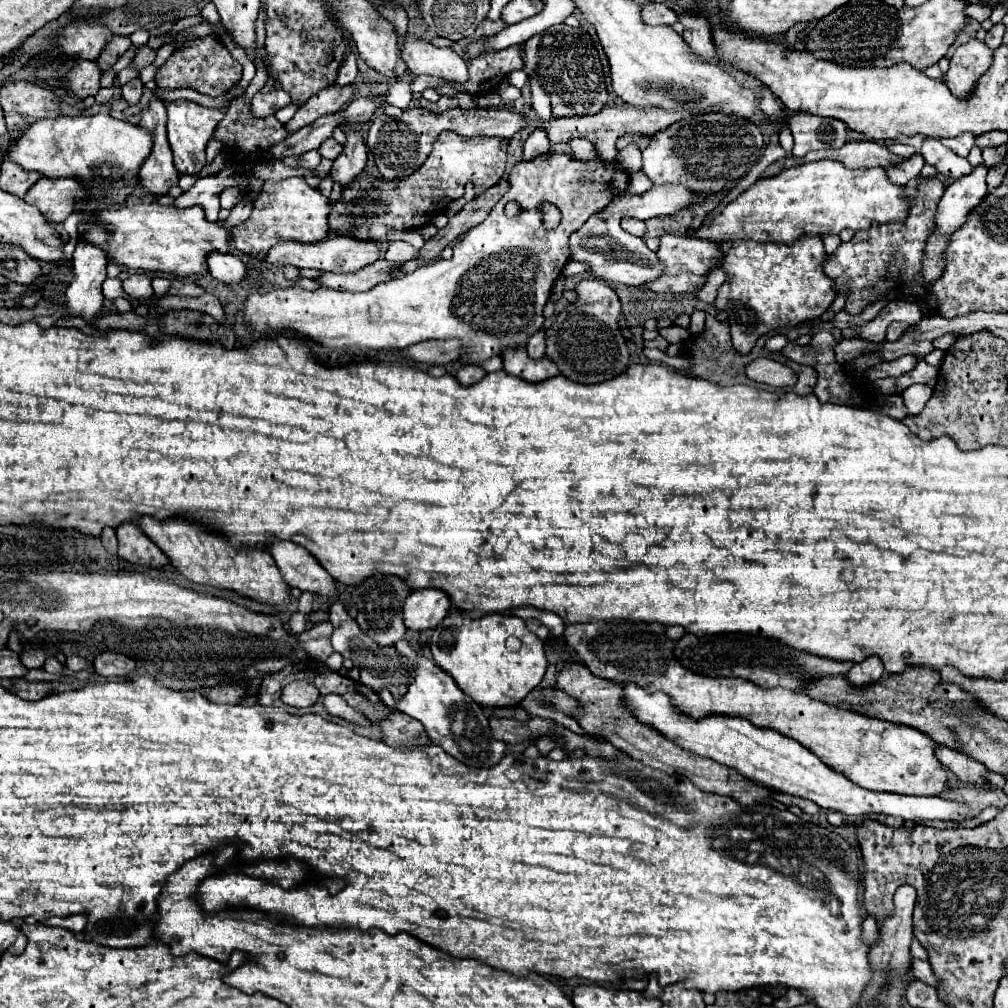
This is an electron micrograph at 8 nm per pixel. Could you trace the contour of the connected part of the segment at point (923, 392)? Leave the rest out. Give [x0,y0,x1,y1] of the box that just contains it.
[900,384,932,414]

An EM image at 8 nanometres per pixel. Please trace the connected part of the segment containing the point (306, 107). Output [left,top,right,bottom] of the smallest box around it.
[284,86,352,132]

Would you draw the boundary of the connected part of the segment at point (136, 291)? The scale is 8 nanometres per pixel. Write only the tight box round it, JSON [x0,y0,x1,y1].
[122,274,152,300]

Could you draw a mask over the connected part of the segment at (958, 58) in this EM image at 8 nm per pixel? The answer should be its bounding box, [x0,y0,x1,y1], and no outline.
[944,38,992,98]

